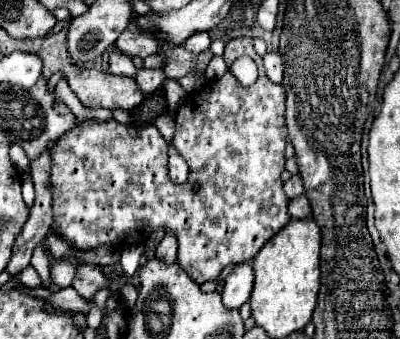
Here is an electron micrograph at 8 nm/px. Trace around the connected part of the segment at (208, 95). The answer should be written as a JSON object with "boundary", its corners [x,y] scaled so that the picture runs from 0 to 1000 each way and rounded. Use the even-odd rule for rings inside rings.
{"boundary":[[[598,109],[598,115],[583,115],[563,133],[563,156],[558,156],[558,174],[568,186],[568,198],[583,192],[583,180],[593,168],[628,168],[638,186],[643,186],[643,204],[648,204],[648,233],[623,251],[623,257],[608,257],[593,227],[568,209],[553,233],[533,233],[533,239],[518,239],[513,245],[513,263],[503,263],[498,274],[483,274],[463,304],[458,316],[443,327],[443,351],[438,351],[438,404],[433,404],[433,422],[418,422],[403,392],[393,386],[388,369],[368,369],[368,375],[318,375],[318,369],[303,369],[293,357],[213,357],[208,363],[208,381],[188,381],[188,392],[163,392],[143,422],[138,422],[138,440],[128,440],[128,463],[133,463],[133,510],[128,510],[128,546],[133,546],[133,634],[138,634],[138,652],[133,652],[133,670],[178,717],[193,723],[193,735],[238,735],[258,717],[273,717],[273,723],[353,723],[368,711],[373,687],[398,676],[398,670],[413,670],[413,681],[433,681],[443,693],[443,711],[448,711],[448,746],[443,746],[443,770],[448,782],[478,811],[483,829],[493,829],[498,841],[508,841],[513,829],[538,829],[553,799],[578,776],[578,782],[593,782],[593,776],[618,776],[628,770],[643,740],[698,681],[708,676],[718,658],[723,658],[723,622],[718,622],[718,605],[723,605],[723,587],[713,581],[713,563],[708,563],[708,534],[703,534],[703,510],[713,499],[713,428],[718,428],[718,369],[713,369],[713,263],[708,251],[688,251],[673,239],[673,227],[663,221],[663,204],[658,204],[658,174],[638,156],[633,145],[633,115],[628,109]],[[423,428],[433,428],[458,463],[463,475],[473,481],[473,528],[453,546],[433,546],[423,534],[423,504],[418,504],[418,445],[423,445]],[[483,540],[503,540],[503,558],[498,563],[483,563]]]}

